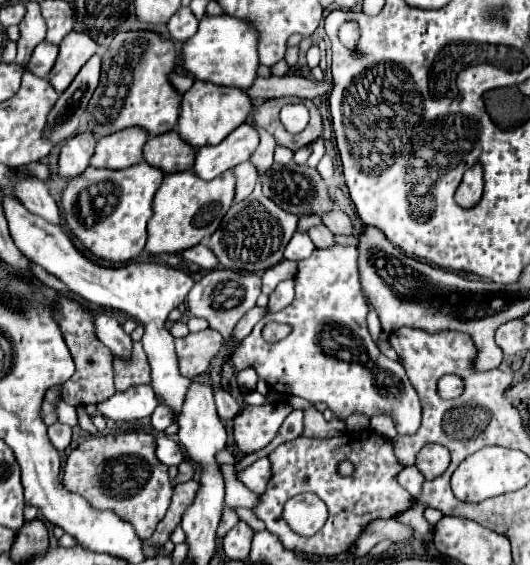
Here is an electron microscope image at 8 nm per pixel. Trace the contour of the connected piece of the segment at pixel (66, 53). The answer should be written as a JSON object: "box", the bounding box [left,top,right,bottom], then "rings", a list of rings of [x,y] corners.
{"box":[47,31,97,93],"rings":[[[71,31],[59,45],[59,57],[53,65],[53,71],[49,71],[47,81],[57,93],[65,91],[65,87],[69,87],[69,83],[73,81],[73,75],[77,75],[83,63],[95,53],[97,43],[89,35]]]}

